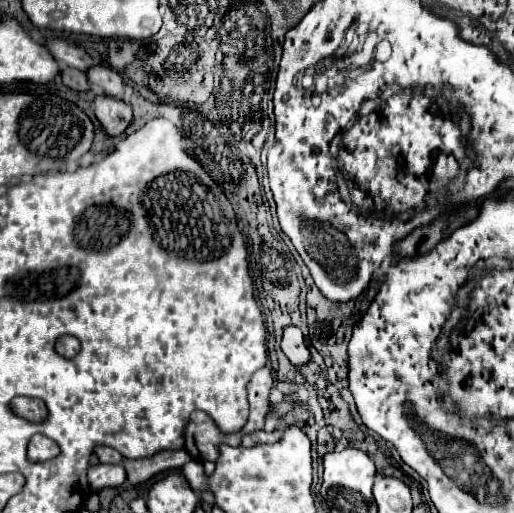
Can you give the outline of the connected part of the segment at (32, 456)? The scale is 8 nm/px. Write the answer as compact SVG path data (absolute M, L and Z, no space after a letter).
M34 435L30 439L30 445L28 445L28 459L30 461L50 461L58 455L60 455L60 447L52 439L48 439L44 435Z

